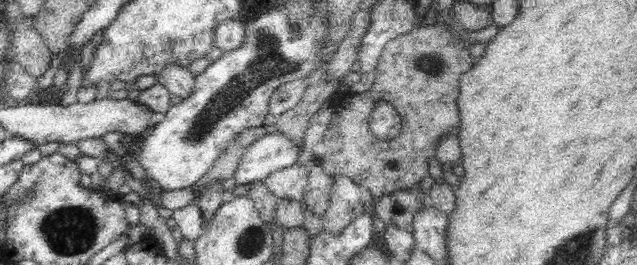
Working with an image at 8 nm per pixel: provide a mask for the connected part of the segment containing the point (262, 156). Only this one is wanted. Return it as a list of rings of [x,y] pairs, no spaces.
[[[279,132],[265,134],[243,153],[234,172],[236,184],[264,181],[271,173],[293,166],[300,154],[300,146]]]

